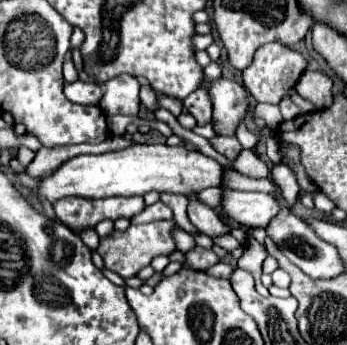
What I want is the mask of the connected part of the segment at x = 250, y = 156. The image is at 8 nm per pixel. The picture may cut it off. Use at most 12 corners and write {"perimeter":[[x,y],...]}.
{"perimeter":[[243,150],[233,166],[249,178],[267,178],[267,164]]}

